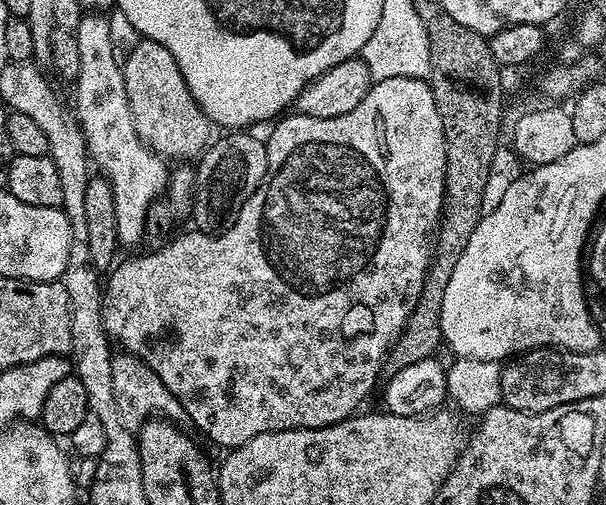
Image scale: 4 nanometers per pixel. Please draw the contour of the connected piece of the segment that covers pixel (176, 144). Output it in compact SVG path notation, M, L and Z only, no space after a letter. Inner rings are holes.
M146 39L136 42L122 66L129 111L133 115L137 135L152 153L158 153L164 159L198 158L213 140L213 122L193 99L185 83L185 75L181 75L181 67L177 67L177 59L173 59L161 43Z

